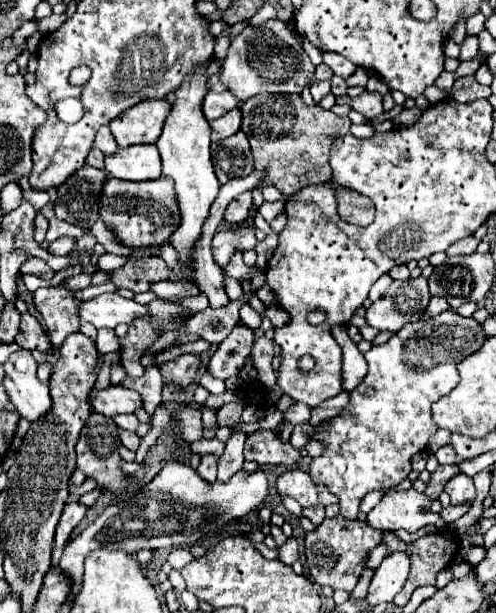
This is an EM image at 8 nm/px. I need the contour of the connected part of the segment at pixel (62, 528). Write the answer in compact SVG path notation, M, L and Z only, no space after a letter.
M66 503L64 507L64 513L60 517L60 523L56 527L56 545L58 547L64 547L72 529L80 523L80 519L86 515L86 507L82 503Z

